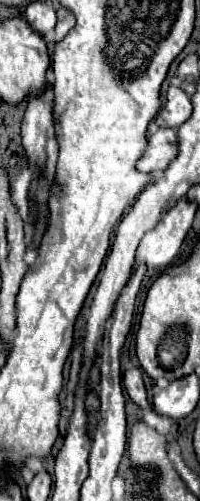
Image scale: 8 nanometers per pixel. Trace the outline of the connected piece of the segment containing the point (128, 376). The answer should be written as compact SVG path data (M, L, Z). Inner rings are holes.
M137 367L127 369L127 371L123 373L123 385L125 385L129 397L131 397L139 407L149 407L147 393L145 393L145 385L143 385L143 373L141 373L141 369L137 369Z

